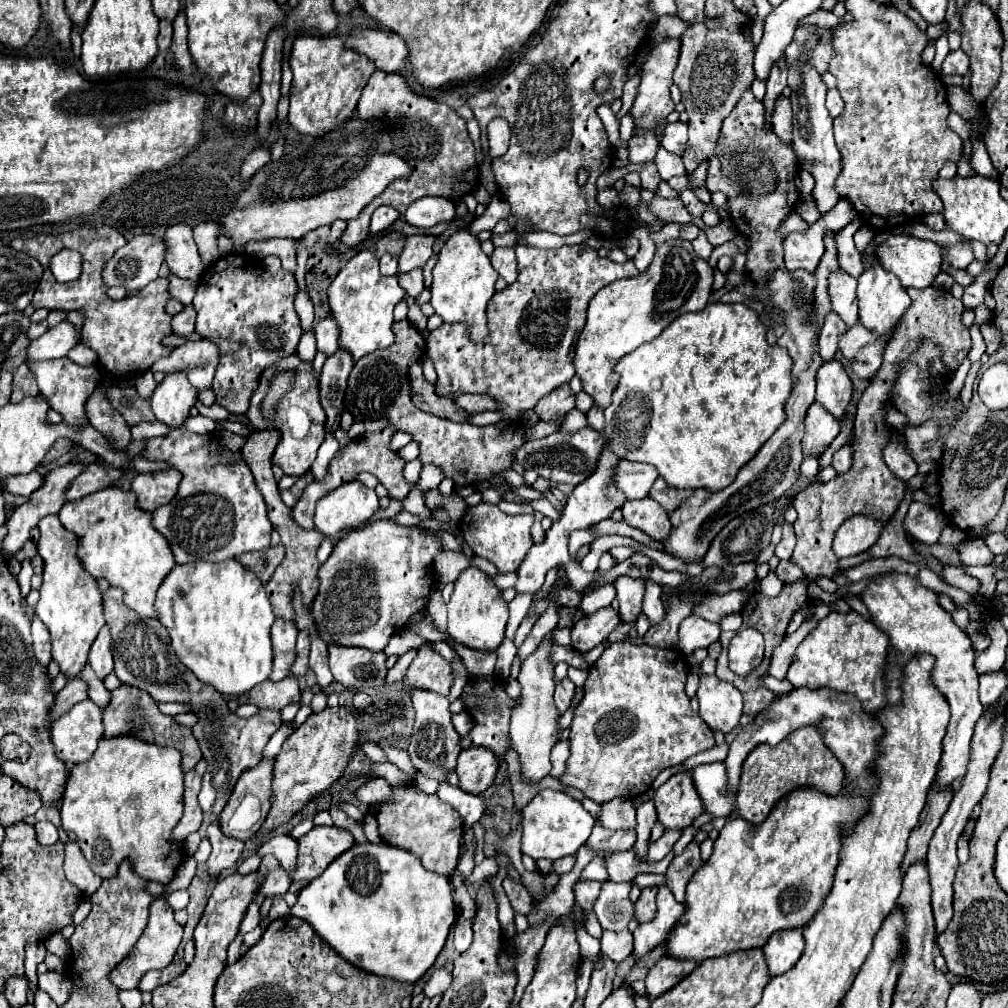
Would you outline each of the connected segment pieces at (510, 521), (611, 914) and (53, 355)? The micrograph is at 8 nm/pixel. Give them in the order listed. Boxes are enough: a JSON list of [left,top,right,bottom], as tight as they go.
[[458,503,534,573],[594,881,634,931],[26,321,78,361]]

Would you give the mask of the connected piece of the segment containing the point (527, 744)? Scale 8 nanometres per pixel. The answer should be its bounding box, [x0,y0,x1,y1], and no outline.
[510,641,560,783]

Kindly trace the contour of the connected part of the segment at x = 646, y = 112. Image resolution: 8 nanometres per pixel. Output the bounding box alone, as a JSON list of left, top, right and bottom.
[632,37,680,129]

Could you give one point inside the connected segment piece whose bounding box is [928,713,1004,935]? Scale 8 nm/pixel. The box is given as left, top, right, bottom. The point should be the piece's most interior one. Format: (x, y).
(942, 862)

